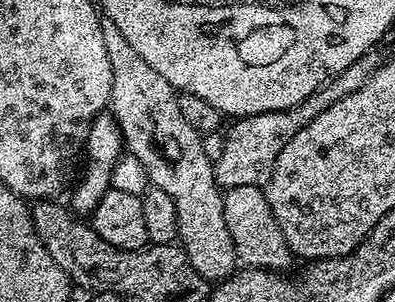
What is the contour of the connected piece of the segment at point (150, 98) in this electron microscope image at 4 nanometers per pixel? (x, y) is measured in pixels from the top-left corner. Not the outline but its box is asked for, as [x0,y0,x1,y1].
[102,19,238,282]

